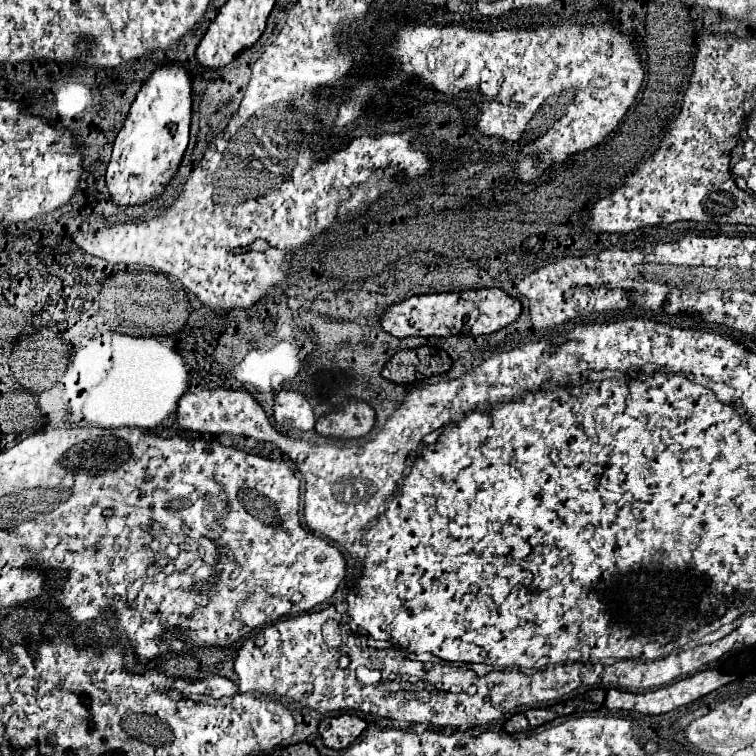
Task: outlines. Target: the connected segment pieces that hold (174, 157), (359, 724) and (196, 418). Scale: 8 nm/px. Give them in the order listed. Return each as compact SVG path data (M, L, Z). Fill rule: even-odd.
M170 62L154 70L142 84L130 106L126 122L116 136L106 170L106 184L118 206L136 206L160 196L172 180L188 146L192 114L192 74L182 62ZM172 126L176 126L172 130Z
M340 714L332 718L324 718L320 722L320 736L328 748L344 750L366 730L366 726L368 726L366 720L358 716Z
M216 388L216 390L202 390L202 392L184 392L182 398L178 400L178 424L184 430L192 430L200 434L232 432L240 436L252 436L260 442L274 442L278 446L284 438L280 432L274 430L264 408L244 388L240 390Z

